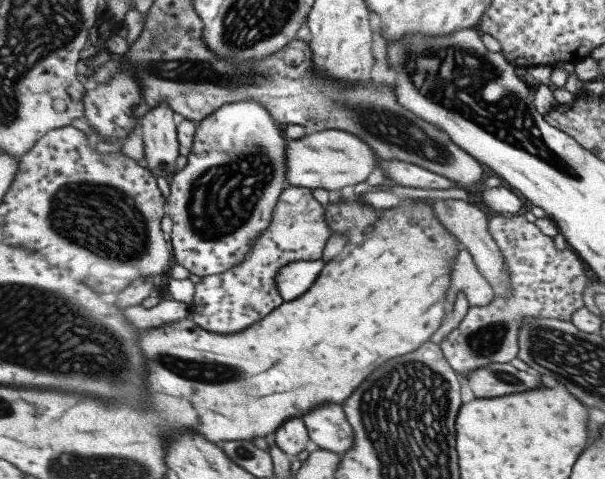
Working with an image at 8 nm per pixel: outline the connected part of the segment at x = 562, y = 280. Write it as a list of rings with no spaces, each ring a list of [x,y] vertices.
[[[497,213],[487,221],[487,231],[505,262],[509,295],[506,298],[493,295],[482,308],[469,306],[458,326],[438,344],[450,368],[465,378],[471,370],[488,363],[508,363],[517,356],[518,331],[525,316],[570,321],[572,313],[584,307],[582,293],[589,283],[579,255],[567,246],[562,250],[556,248],[552,237],[540,233],[523,215]]]

